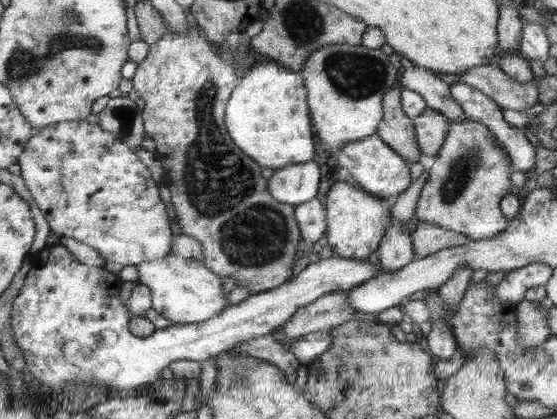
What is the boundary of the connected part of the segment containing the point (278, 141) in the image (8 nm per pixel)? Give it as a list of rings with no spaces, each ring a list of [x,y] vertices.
[[[262,59],[248,69],[247,75],[234,89],[235,98],[231,96],[231,106],[227,106],[227,126],[231,126],[231,138],[235,138],[239,148],[255,158],[259,166],[276,171],[313,160],[315,142],[305,87],[305,81],[295,71],[263,63]]]

